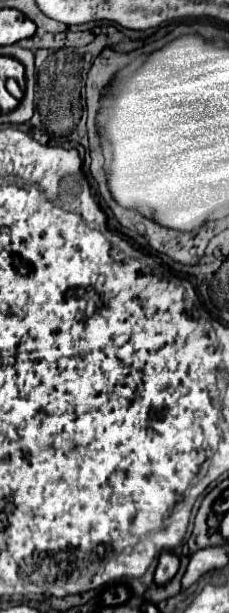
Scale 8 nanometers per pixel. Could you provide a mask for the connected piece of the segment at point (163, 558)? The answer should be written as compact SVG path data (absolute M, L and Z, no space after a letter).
M163 552L159 556L159 564L157 564L157 570L155 570L155 582L157 584L165 584L169 582L179 570L179 558L177 554L173 552Z

